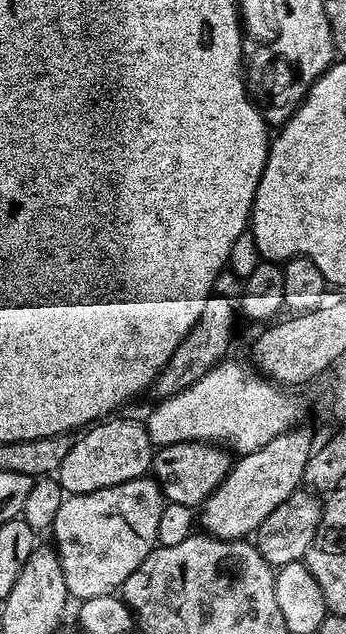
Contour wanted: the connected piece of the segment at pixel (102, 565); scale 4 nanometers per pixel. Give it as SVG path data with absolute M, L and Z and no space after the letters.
M150 477L124 481L120 485L83 495L67 494L63 498L52 526L52 546L58 553L58 560L64 569L64 581L75 600L113 595L124 581L128 581L128 577L132 577L132 573L136 573L136 569L140 569L140 565L158 546L156 528L160 525L163 506L162 491Z

